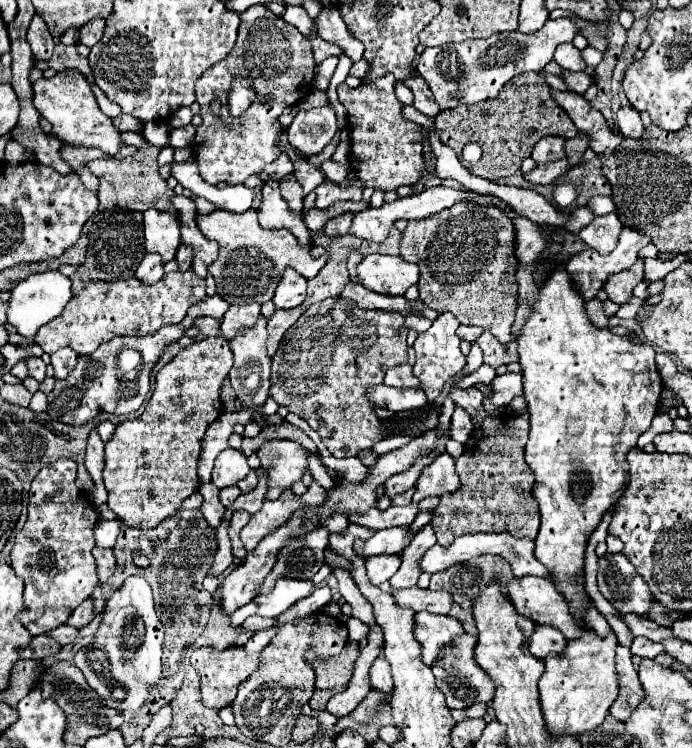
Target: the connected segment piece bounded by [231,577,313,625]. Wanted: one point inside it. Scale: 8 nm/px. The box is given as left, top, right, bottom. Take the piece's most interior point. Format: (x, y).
(285, 593)

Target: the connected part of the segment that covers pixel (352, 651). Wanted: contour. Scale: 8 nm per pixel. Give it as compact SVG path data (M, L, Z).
M349 641L341 655L323 661L317 659L313 653L305 653L305 659L313 667L316 675L315 693L309 701L313 709L325 709L329 697L347 689L357 657L359 645L355 641Z

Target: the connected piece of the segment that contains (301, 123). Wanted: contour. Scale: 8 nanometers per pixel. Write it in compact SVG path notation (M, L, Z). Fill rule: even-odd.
M333 107L299 111L289 125L289 143L305 157L319 153L337 133L337 115Z

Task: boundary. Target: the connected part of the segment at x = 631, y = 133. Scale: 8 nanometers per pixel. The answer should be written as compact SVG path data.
M629 105L619 109L619 113L617 113L617 125L619 125L621 135L629 137L629 139L641 139L641 135L645 133L645 127L641 123L639 111L629 107Z

